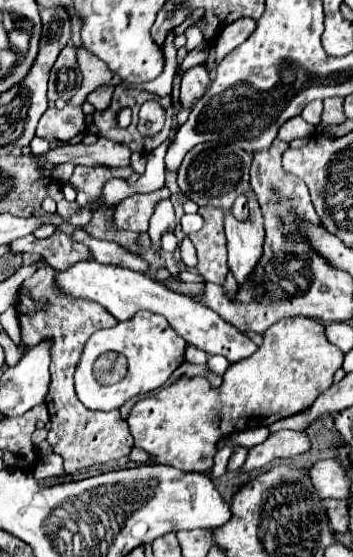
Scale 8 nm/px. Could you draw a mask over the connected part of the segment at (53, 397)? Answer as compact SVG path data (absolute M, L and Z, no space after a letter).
M40 268L34 276L30 276L24 282L24 286L30 290L30 296L34 296L44 306L44 310L34 310L32 298L22 298L22 302L18 304L22 340L28 346L36 346L44 340L52 342L50 346L52 382L50 392L46 396L46 406L50 412L50 432L46 440L50 442L54 452L64 458L64 472L72 474L80 468L128 456L134 442L128 430L128 422L122 418L120 410L112 412L88 410L74 392L74 370L80 362L86 340L102 328L112 328L116 324L116 318L108 310L104 310L104 306L100 306L98 302L64 294L56 284L56 272L52 268Z

